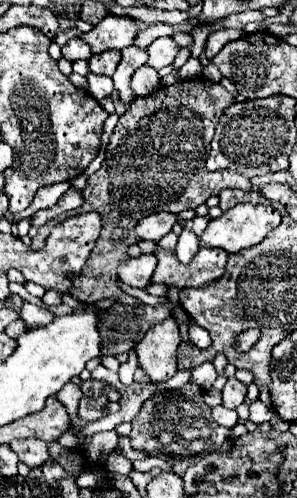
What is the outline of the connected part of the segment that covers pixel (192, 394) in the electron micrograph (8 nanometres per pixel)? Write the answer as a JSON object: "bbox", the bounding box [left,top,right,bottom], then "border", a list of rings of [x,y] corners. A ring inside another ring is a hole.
{"bbox":[130,382,230,476],"border":[[[188,382],[178,390],[164,390],[148,398],[132,420],[130,444],[150,456],[166,460],[172,470],[182,476],[190,464],[200,462],[230,438],[230,430],[212,420],[212,408],[204,402],[204,392],[196,382]]]}

